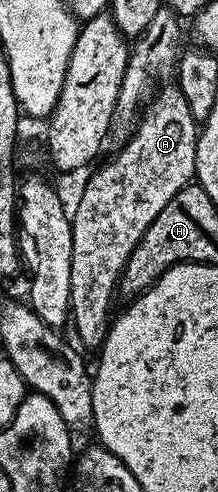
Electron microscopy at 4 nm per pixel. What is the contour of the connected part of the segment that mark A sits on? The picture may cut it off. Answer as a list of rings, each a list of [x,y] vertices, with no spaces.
[[[164,84],[142,110],[130,139],[88,179],[75,209],[73,205],[69,321],[72,326],[75,324],[78,344],[84,350],[103,348],[103,340],[111,328],[111,304],[117,298],[119,276],[129,255],[133,255],[133,247],[141,243],[141,235],[161,215],[165,203],[192,184],[196,140],[197,123],[189,111],[189,103],[185,103],[185,95],[181,95],[178,84]]]

